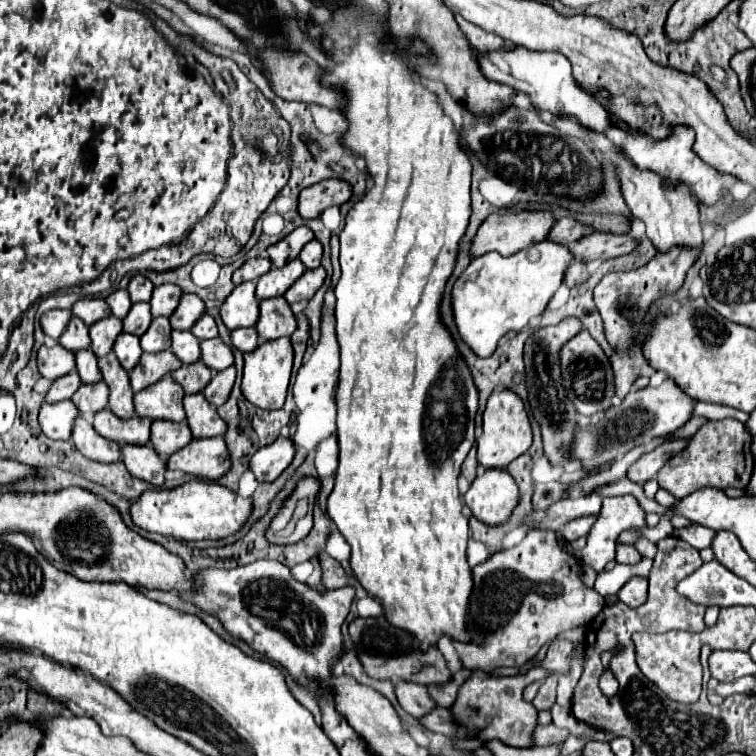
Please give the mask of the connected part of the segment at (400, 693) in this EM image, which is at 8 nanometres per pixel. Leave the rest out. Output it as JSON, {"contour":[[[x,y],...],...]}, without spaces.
{"contour":[[[406,681],[396,683],[396,697],[398,697],[402,709],[408,711],[416,719],[420,719],[428,711],[436,709],[436,703],[428,695],[428,689],[418,683],[406,683]]]}

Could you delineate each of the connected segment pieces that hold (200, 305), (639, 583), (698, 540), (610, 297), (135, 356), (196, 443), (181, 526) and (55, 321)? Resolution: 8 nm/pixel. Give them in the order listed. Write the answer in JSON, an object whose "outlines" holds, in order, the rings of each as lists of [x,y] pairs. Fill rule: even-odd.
{"outlines":[[[[184,293],[182,299],[180,299],[180,305],[178,309],[172,313],[170,317],[170,323],[174,329],[192,329],[194,323],[204,315],[206,307],[204,307],[204,301],[198,297],[198,295],[190,295],[190,293]]],[[[634,577],[630,579],[618,593],[620,601],[626,603],[628,607],[640,607],[646,603],[648,599],[648,581],[642,577]]],[[[690,523],[684,529],[676,529],[674,535],[684,539],[686,543],[690,543],[694,549],[706,549],[706,547],[712,545],[712,539],[716,537],[716,531],[712,531],[708,527],[702,527],[702,525]]],[[[672,247],[672,251],[664,251],[664,255],[656,255],[648,265],[636,271],[624,273],[608,273],[594,289],[594,303],[604,319],[606,337],[618,351],[626,351],[630,339],[636,333],[636,325],[648,313],[648,307],[654,299],[666,293],[674,293],[682,287],[686,271],[696,263],[700,251],[684,251],[684,247]]],[[[120,333],[114,343],[114,353],[120,359],[120,363],[124,365],[124,369],[132,371],[132,367],[136,367],[136,363],[140,361],[140,355],[142,355],[140,337],[130,335],[130,333]]],[[[222,437],[194,439],[188,447],[168,459],[168,469],[180,469],[188,475],[218,481],[228,473],[228,447]]],[[[192,479],[172,491],[146,491],[138,501],[132,503],[130,515],[132,521],[146,531],[170,535],[182,541],[200,541],[234,535],[250,519],[252,509],[252,497],[240,497],[220,483]]],[[[52,309],[48,313],[42,315],[42,329],[46,335],[58,339],[62,335],[62,331],[66,329],[68,321],[72,319],[72,311],[66,309]]]]}

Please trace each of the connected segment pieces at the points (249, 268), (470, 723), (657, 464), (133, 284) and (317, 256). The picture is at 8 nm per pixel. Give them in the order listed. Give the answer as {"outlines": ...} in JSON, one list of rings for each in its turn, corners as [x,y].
{"outlines":[[[[256,257],[256,259],[248,259],[238,271],[234,271],[234,277],[232,281],[236,285],[244,283],[244,281],[258,281],[264,273],[268,273],[272,267],[272,261],[270,259],[262,259],[262,257]]],[[[472,671],[468,681],[460,687],[458,699],[452,705],[452,713],[456,717],[456,723],[460,723],[460,731],[472,731],[480,729],[480,739],[492,741],[498,739],[504,745],[512,747],[534,747],[532,743],[532,731],[536,729],[536,717],[538,711],[534,705],[526,703],[522,699],[522,691],[528,685],[528,675],[516,675],[516,677],[492,677],[484,671]]],[[[668,441],[668,443],[662,443],[660,447],[656,447],[654,451],[648,451],[646,455],[642,455],[630,469],[628,469],[628,479],[638,483],[638,485],[644,485],[646,481],[654,479],[656,473],[662,469],[662,465],[668,461],[668,455],[672,455],[672,451],[680,451],[684,449],[684,443],[686,441]]],[[[134,275],[134,277],[130,279],[128,293],[130,293],[132,303],[138,303],[138,301],[150,301],[152,291],[154,291],[154,285],[152,285],[152,281],[146,279],[144,275]]],[[[316,239],[304,245],[304,249],[300,251],[300,261],[306,265],[306,269],[320,267],[320,259],[322,259],[322,245],[316,243]]]]}

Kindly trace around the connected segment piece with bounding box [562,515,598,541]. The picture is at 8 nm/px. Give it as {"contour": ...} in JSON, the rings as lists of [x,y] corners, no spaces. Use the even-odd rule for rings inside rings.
{"contour":[[[590,515],[590,517],[580,517],[580,519],[574,519],[574,521],[566,523],[566,525],[562,527],[564,539],[566,539],[566,541],[574,541],[574,539],[578,539],[578,537],[588,535],[596,519],[598,519],[596,515]]]}

